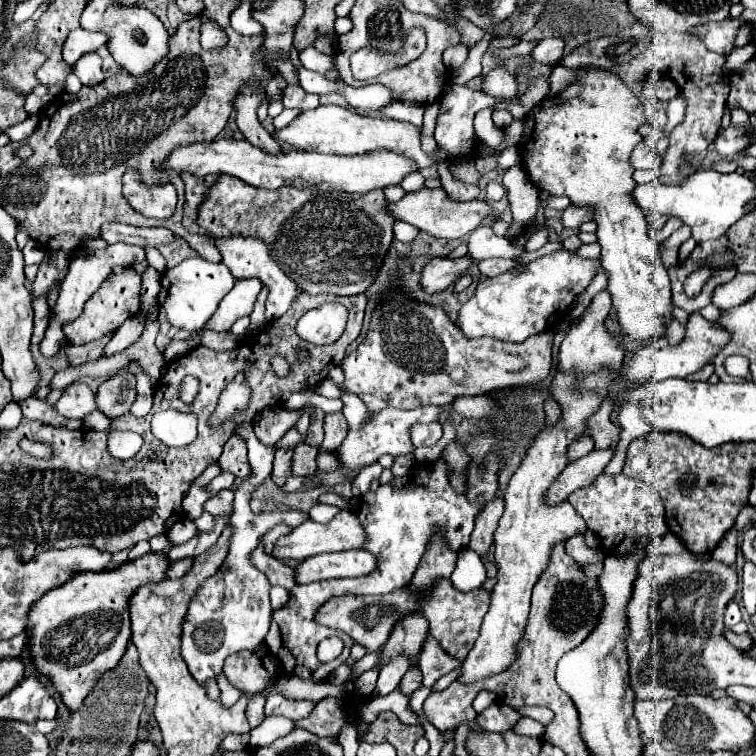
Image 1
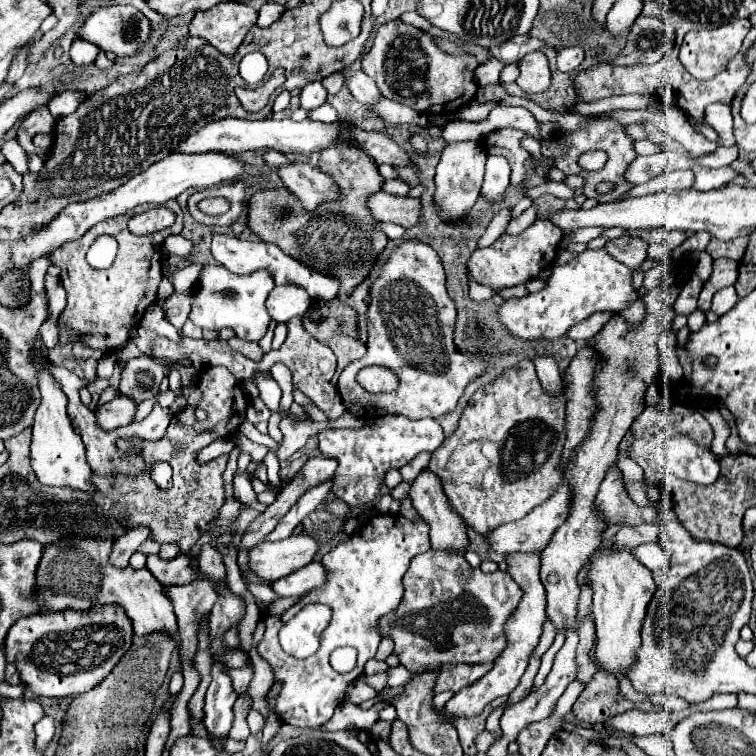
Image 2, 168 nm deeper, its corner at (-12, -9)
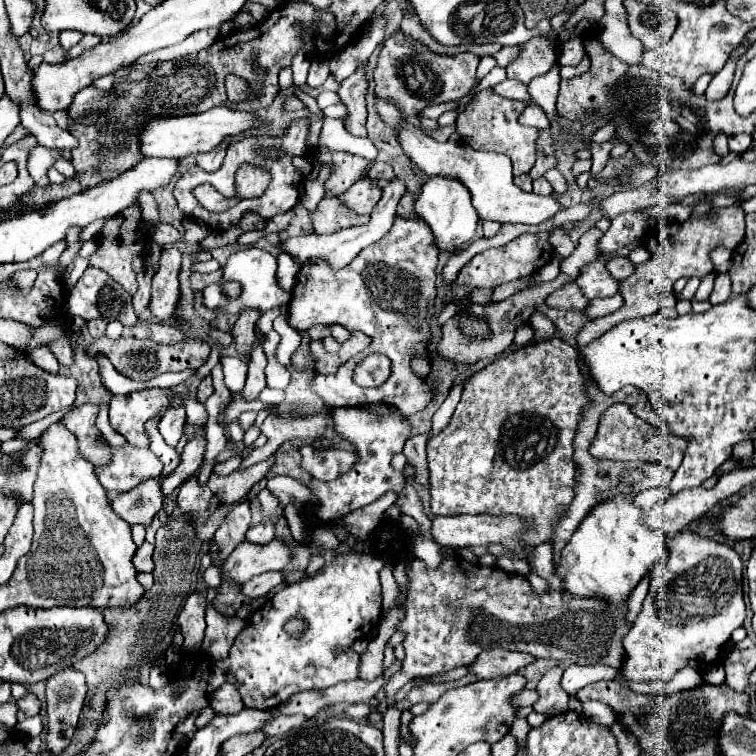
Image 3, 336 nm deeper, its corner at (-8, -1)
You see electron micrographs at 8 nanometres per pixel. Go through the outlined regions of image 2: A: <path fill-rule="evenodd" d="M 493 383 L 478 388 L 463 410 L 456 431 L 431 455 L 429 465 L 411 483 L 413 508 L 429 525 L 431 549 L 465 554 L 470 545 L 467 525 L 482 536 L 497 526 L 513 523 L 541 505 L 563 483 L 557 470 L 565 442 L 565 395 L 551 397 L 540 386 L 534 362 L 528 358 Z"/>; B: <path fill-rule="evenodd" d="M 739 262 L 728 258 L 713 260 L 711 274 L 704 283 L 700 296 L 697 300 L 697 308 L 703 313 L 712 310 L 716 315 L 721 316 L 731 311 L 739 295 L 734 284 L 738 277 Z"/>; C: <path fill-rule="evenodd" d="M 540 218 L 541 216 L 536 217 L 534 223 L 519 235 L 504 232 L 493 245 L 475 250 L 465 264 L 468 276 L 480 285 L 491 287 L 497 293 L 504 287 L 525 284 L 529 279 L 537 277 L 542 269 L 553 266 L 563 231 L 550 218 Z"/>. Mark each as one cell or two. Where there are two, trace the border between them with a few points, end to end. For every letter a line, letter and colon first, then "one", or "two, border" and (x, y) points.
A: two, border (426, 468), (439, 479), (449, 504), (467, 524)
B: two, border (732, 286), (722, 287), (711, 298), (711, 309)
C: one

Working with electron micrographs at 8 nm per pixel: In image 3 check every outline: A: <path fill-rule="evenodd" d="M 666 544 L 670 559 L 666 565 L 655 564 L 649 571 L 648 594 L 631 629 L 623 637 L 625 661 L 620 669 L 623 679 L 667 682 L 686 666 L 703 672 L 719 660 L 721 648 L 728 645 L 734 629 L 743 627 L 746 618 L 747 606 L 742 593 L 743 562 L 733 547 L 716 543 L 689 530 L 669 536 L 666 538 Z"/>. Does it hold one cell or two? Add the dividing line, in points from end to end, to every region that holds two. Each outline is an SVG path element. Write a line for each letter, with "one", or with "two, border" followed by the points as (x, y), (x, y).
A: one

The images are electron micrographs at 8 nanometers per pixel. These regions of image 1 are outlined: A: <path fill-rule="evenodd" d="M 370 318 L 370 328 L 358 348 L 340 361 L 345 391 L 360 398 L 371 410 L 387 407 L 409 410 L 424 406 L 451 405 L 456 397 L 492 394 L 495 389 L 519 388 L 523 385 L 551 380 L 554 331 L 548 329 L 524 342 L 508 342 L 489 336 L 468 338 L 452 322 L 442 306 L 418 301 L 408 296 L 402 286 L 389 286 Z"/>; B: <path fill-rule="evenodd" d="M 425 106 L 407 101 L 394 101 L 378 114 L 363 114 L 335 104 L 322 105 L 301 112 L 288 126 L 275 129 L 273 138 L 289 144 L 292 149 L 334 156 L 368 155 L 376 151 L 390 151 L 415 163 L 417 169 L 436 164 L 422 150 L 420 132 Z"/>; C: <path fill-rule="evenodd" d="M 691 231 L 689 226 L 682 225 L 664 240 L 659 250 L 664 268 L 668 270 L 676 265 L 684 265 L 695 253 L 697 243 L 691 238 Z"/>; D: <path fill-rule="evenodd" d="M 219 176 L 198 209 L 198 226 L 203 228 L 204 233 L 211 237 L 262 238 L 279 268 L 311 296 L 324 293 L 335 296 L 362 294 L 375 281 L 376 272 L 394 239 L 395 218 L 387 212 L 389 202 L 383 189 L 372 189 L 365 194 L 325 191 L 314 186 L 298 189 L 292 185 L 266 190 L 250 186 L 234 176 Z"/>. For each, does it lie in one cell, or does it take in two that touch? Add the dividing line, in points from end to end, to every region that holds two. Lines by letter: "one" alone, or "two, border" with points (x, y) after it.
A: one
B: two, border (378, 114), (408, 121), (420, 127)
C: two, border (690, 238), (685, 240), (678, 248), (677, 264)
D: one

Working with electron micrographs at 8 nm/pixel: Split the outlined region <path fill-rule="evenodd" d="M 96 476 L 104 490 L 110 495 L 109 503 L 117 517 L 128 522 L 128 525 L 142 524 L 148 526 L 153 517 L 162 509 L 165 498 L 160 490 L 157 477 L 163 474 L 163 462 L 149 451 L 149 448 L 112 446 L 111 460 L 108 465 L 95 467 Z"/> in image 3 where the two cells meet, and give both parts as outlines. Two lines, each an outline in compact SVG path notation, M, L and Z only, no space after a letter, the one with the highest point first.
M112 446L108 465L95 467L96 476L108 495L132 491L138 484L163 474L163 462L149 448Z
M151 478L132 491L110 495L109 503L117 517L128 522L128 525L148 526L162 509L164 500L159 479Z

